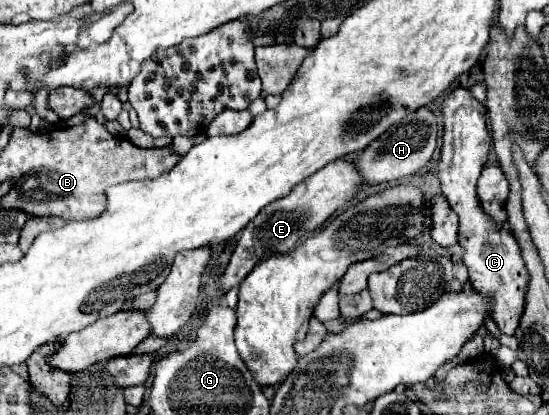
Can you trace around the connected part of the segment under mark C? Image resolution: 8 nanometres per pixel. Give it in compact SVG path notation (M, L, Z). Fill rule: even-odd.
M454 89L442 105L444 135L442 153L438 161L440 189L454 213L460 219L460 245L464 249L464 265L470 273L470 283L494 299L492 319L500 333L514 335L524 313L524 293L528 289L528 271L520 257L520 247L506 227L496 225L482 209L476 197L476 183L482 165L488 161L490 133L486 129L486 107L478 103L468 89Z

